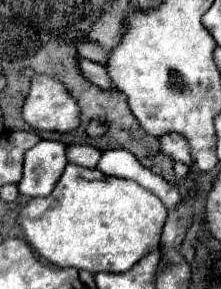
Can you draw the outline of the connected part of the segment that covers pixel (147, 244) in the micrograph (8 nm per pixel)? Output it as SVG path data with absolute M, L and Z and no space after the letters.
M68 164L54 192L46 198L32 198L18 216L28 244L48 262L60 268L82 268L88 272L126 272L142 256L160 248L160 234L166 222L166 208L150 190L122 178L106 176L100 170Z

